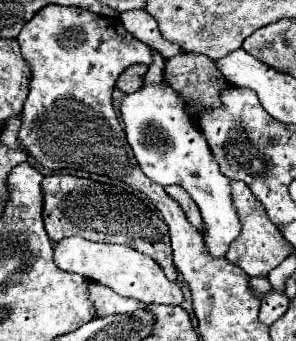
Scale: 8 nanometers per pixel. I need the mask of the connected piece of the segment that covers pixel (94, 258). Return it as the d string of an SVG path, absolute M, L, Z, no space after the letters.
M68 237L68 239L62 239L60 243L56 243L54 261L60 269L70 271L70 273L80 273L86 279L108 285L122 297L132 297L132 299L144 301L144 303L164 303L164 305L180 305L182 303L180 285L170 281L154 259L138 253L132 247L104 245L104 243L92 243L82 237Z

